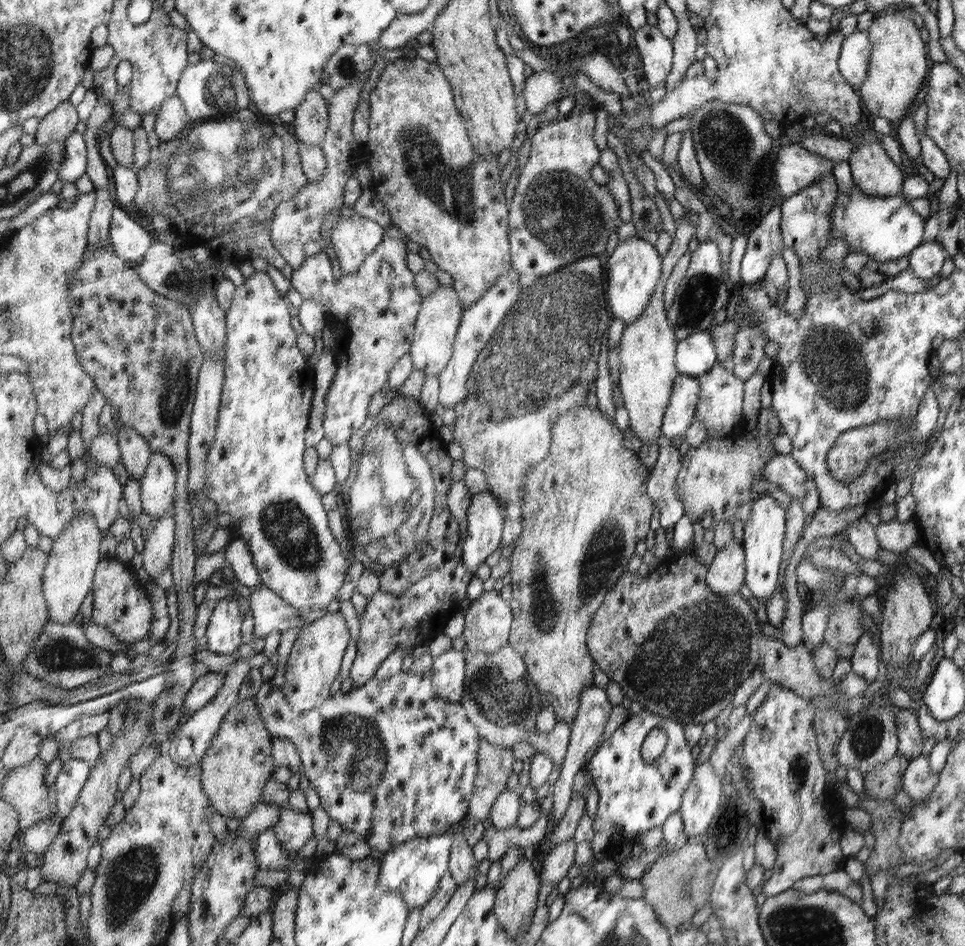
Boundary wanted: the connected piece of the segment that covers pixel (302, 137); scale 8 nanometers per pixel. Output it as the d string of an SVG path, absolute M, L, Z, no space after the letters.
M312 89L308 91L304 102L292 110L290 119L294 125L294 132L298 142L302 141L304 145L318 145L324 140L328 126L329 108L328 100L324 99L323 95L325 95L325 91Z

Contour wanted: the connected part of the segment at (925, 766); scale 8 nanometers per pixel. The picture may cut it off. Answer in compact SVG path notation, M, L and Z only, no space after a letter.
M927 752L919 757L910 759L906 765L904 777L902 777L902 787L907 792L912 801L924 801L930 791L938 784L939 773L932 772L930 760Z

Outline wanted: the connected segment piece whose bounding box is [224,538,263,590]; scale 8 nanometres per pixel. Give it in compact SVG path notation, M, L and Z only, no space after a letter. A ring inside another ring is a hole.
M242 538L231 540L225 547L224 560L232 564L232 570L238 582L250 589L263 582L260 570L255 564L255 558L250 552L250 546Z

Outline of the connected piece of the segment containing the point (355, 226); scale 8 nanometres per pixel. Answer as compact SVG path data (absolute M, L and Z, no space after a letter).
M353 215L350 219L339 219L330 230L330 242L341 272L352 273L365 262L384 239L387 229L370 219Z

